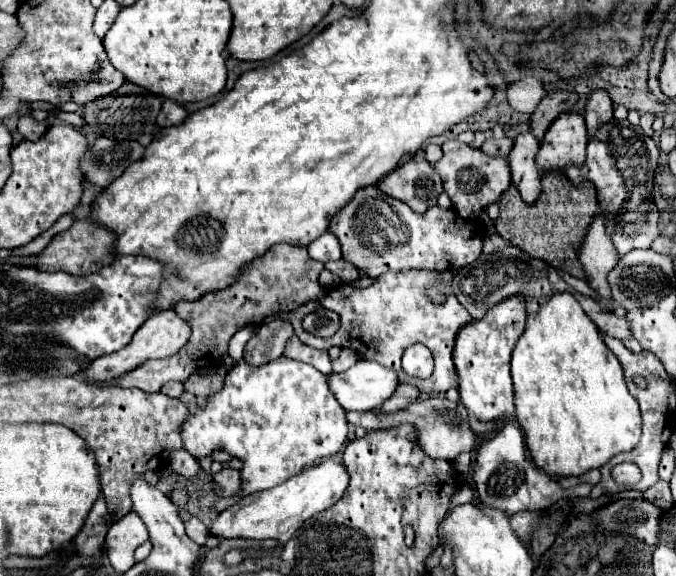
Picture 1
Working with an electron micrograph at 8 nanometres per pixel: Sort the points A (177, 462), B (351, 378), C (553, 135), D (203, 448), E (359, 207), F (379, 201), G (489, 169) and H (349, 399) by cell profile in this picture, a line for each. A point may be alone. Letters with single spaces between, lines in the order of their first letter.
A
B H
C
D
E F
G

